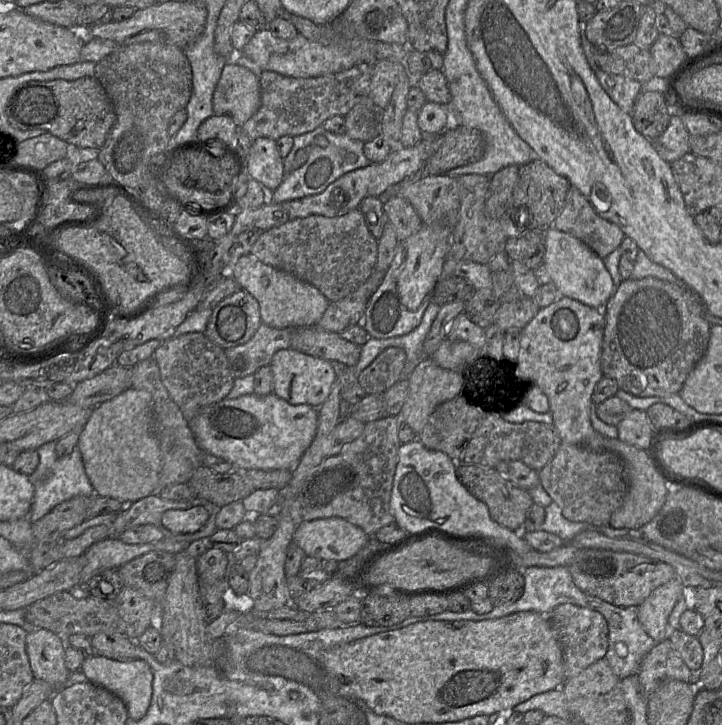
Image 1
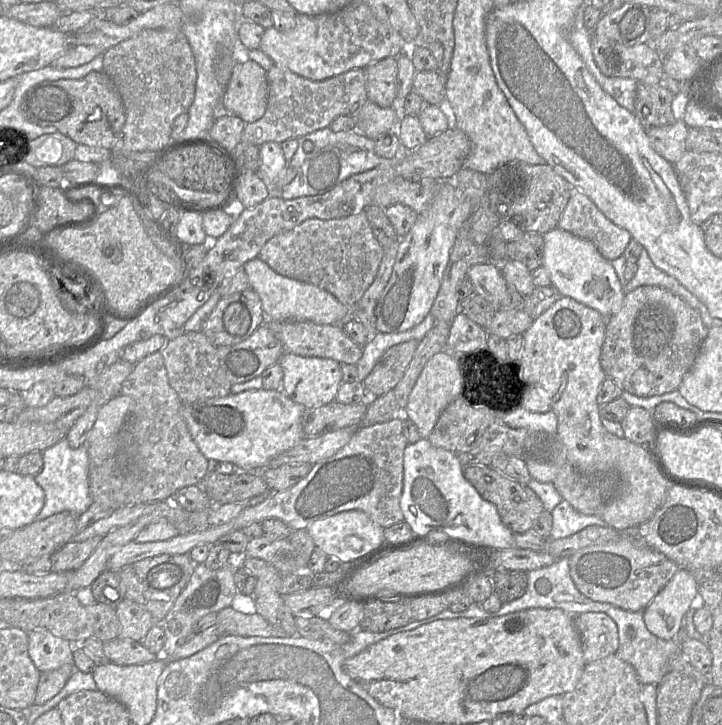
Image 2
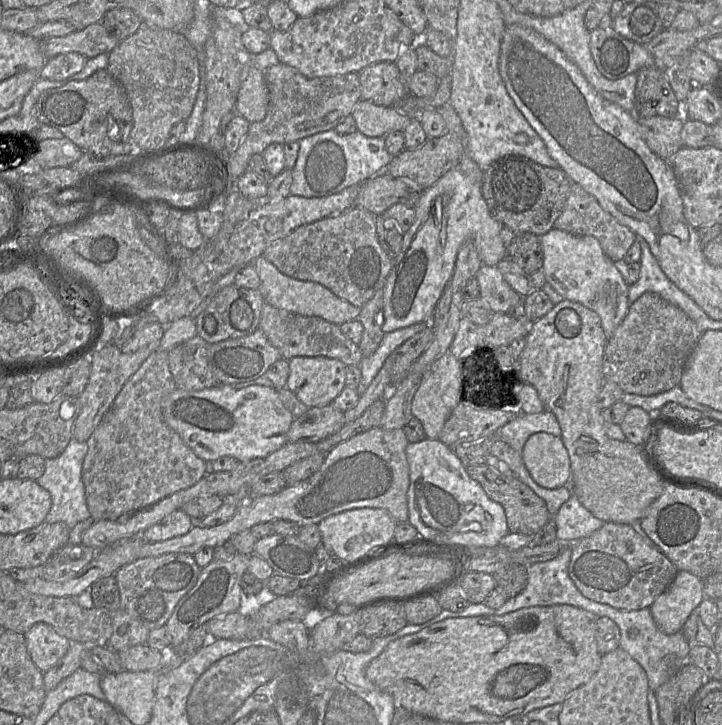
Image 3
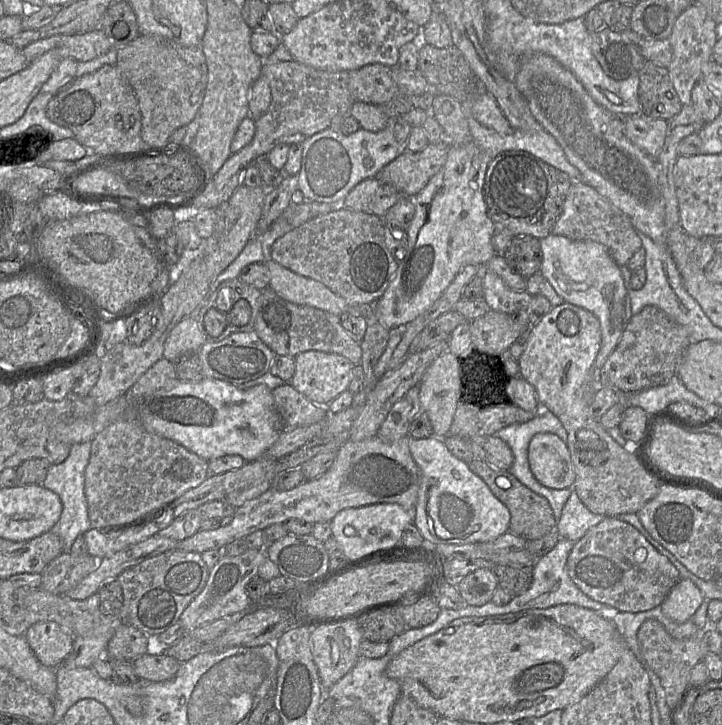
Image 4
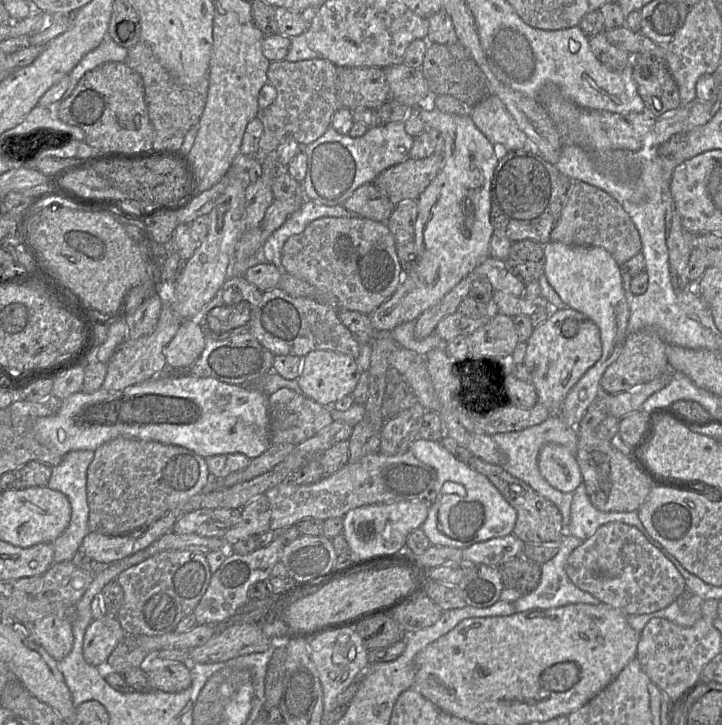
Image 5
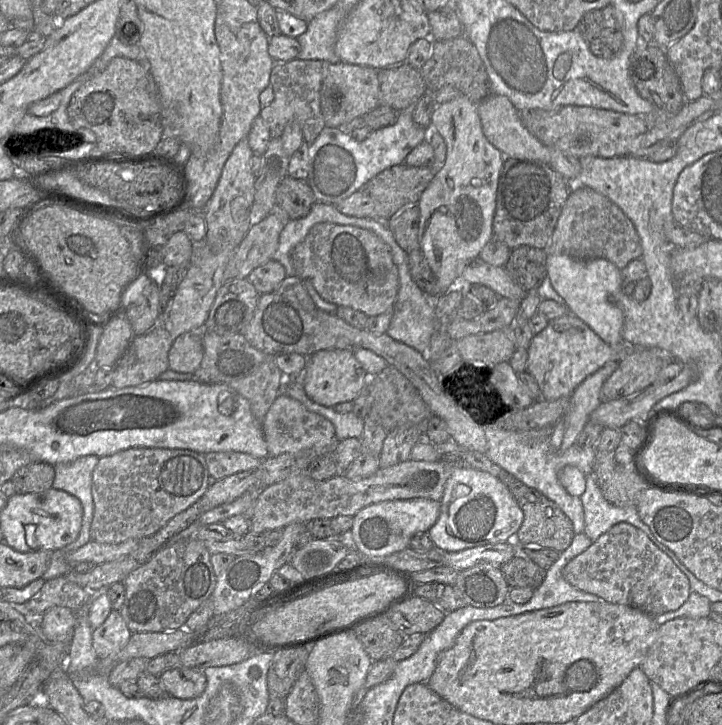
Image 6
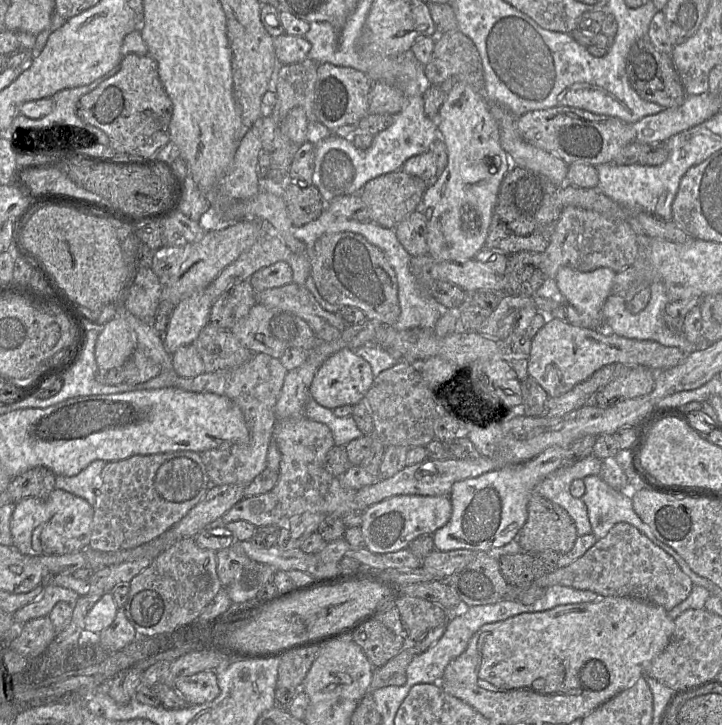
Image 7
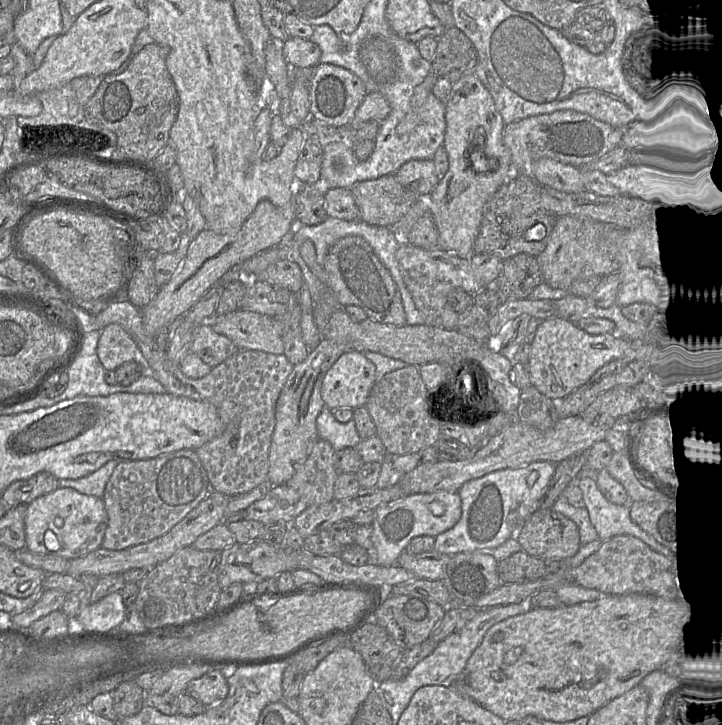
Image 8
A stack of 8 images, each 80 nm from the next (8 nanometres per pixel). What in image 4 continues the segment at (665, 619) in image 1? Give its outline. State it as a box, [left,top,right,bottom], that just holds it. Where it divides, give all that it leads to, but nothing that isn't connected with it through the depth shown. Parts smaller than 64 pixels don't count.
[660,579,704,623]

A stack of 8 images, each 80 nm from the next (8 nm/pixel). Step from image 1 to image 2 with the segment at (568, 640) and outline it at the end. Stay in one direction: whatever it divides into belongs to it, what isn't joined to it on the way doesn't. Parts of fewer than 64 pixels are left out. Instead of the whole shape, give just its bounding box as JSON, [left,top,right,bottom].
[574,612,619,664]

